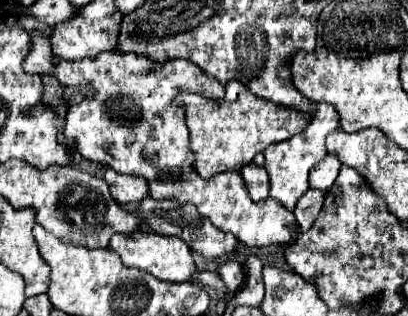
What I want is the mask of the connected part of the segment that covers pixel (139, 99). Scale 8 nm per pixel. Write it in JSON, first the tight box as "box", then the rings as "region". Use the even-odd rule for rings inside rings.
{"box":[23,31,297,247],"region":[[[41,31],[31,33],[31,51],[23,59],[23,71],[33,75],[51,75],[65,87],[67,103],[65,135],[75,141],[77,153],[83,159],[107,165],[123,175],[141,175],[149,183],[151,199],[175,199],[193,203],[201,217],[207,217],[215,227],[235,235],[249,247],[289,245],[297,239],[295,215],[275,199],[255,203],[247,195],[241,173],[219,173],[203,179],[193,167],[189,131],[185,111],[175,103],[179,93],[199,93],[207,99],[223,99],[225,87],[219,81],[203,75],[189,59],[171,63],[151,63],[151,59],[135,53],[105,51],[97,59],[57,61]]]}

